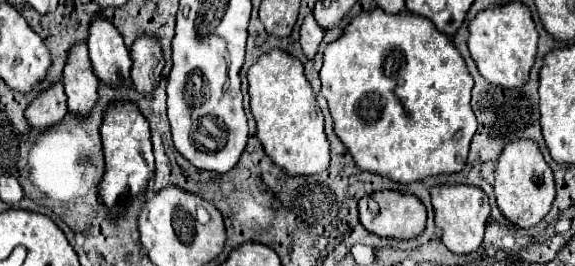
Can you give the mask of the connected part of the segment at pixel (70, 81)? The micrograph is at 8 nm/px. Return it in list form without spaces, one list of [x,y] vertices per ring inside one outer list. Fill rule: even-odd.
[[[77,43],[77,47],[69,51],[69,61],[65,63],[63,71],[69,111],[77,115],[87,115],[97,101],[97,83],[99,79],[93,75],[87,47],[85,43]]]

